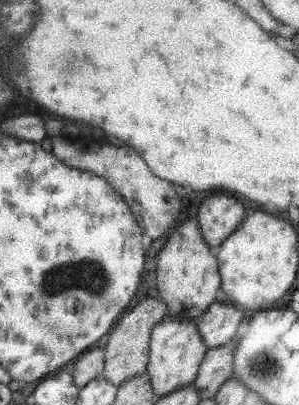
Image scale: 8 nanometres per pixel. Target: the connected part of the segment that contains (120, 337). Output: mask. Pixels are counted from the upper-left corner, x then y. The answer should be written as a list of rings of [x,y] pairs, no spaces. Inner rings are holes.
[[[142,298],[138,300],[138,305],[133,305],[133,308],[128,311],[126,316],[121,316],[117,320],[116,328],[108,335],[106,345],[104,346],[104,368],[101,377],[104,380],[114,384],[116,387],[120,382],[142,374],[146,371],[148,351],[150,350],[150,334],[155,324],[158,324],[162,318],[166,316],[166,306],[158,299]]]

